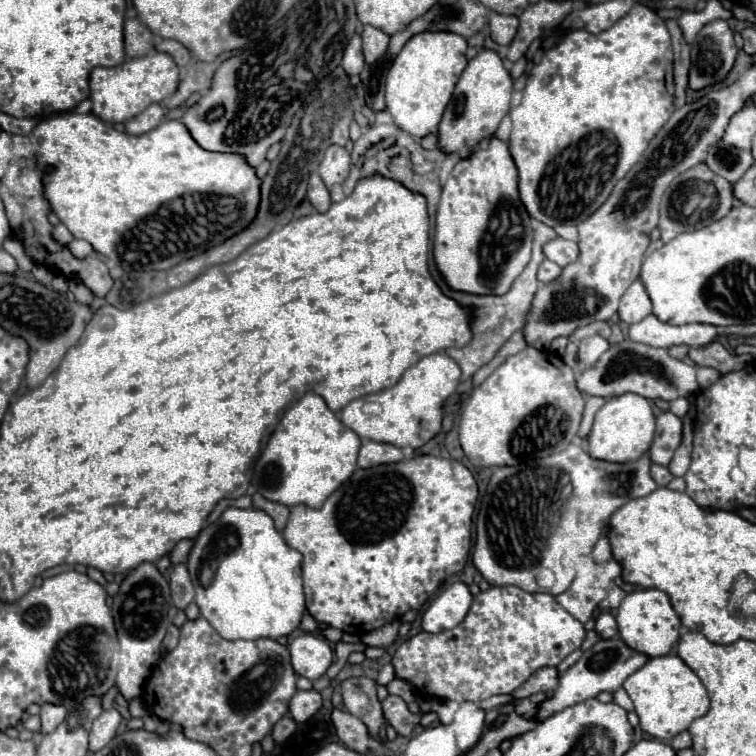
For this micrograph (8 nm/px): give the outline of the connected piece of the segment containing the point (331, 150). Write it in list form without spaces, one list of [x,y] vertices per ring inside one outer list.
[[[332,145],[326,149],[326,155],[318,167],[318,173],[322,175],[322,181],[328,189],[332,189],[336,183],[344,183],[350,169],[350,155],[344,147]]]

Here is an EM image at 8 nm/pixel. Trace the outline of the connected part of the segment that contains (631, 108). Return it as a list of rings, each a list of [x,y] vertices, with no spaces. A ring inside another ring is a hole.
[[[636,3],[626,17],[622,17],[618,23],[614,23],[610,29],[602,31],[602,33],[588,33],[588,31],[572,31],[564,37],[564,41],[560,41],[560,45],[556,45],[554,49],[548,49],[542,57],[542,61],[538,65],[532,67],[526,87],[522,91],[522,103],[518,107],[510,109],[510,119],[512,119],[512,135],[508,141],[510,147],[510,155],[516,163],[518,169],[518,193],[520,199],[528,211],[528,215],[536,221],[542,221],[548,227],[556,227],[556,225],[578,225],[582,223],[586,217],[590,217],[612,193],[616,181],[620,181],[630,167],[634,167],[634,163],[638,163],[638,159],[642,157],[642,153],[646,151],[648,143],[646,139],[652,139],[670,119],[672,111],[674,111],[674,58],[671,45],[671,38],[668,35],[668,29],[664,25],[664,21],[648,7]],[[586,123],[602,123],[602,127],[586,127]],[[626,135],[634,135],[634,143],[630,143],[630,139],[626,139]]]

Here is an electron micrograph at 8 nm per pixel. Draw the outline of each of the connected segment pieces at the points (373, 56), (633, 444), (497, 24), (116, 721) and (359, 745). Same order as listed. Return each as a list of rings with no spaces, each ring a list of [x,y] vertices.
[[[366,25],[362,31],[362,47],[364,47],[364,59],[368,65],[376,63],[388,49],[390,37],[386,33],[382,33],[380,29]]]
[[[634,393],[608,399],[596,413],[592,431],[588,435],[588,441],[586,441],[588,455],[594,459],[610,461],[610,463],[638,461],[650,449],[650,443],[654,439],[654,429],[656,429],[654,413],[652,413],[648,399],[634,395]]]
[[[490,13],[488,19],[492,41],[498,45],[510,45],[510,41],[518,31],[518,19],[512,15],[498,15],[498,13]]]
[[[108,709],[104,711],[90,729],[90,751],[100,751],[102,747],[106,747],[106,743],[110,743],[110,739],[114,739],[116,729],[120,725],[122,717],[116,709]]]
[[[334,707],[334,711],[332,711],[330,717],[332,717],[332,723],[334,723],[338,739],[346,747],[350,747],[352,751],[366,753],[368,739],[370,739],[366,725],[358,717],[354,717],[352,713],[348,713],[344,707]]]

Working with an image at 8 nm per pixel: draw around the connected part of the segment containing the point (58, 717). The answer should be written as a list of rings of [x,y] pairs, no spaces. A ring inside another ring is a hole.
[[[42,705],[42,711],[40,711],[40,719],[42,719],[42,727],[40,727],[40,733],[48,735],[50,731],[54,731],[66,717],[66,709],[60,707],[60,705]]]

